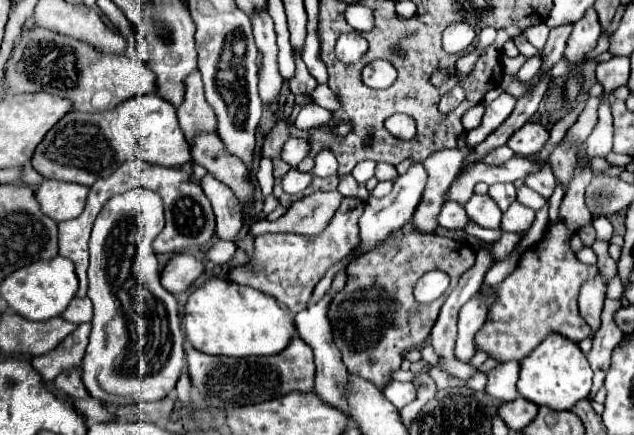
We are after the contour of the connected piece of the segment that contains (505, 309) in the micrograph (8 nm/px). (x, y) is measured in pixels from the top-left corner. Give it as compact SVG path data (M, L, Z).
M579 157L573 181L569 183L569 189L561 201L561 221L547 227L543 239L521 255L517 269L503 283L499 283L495 289L483 287L483 291L493 291L497 295L497 301L491 305L491 315L487 315L487 325L483 325L483 331L479 331L475 337L479 349L487 351L489 357L499 361L523 361L549 333L565 335L573 343L579 343L591 335L591 327L587 327L579 315L577 297L581 285L597 275L597 267L581 263L569 247L569 239L593 219L583 201L585 187L591 179L593 171L589 161Z

